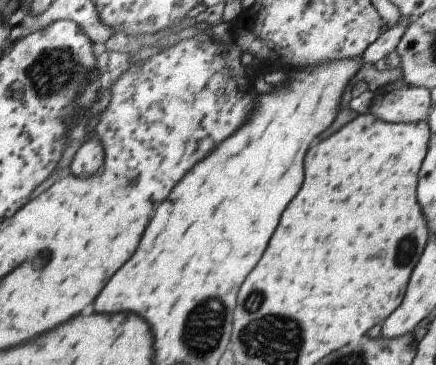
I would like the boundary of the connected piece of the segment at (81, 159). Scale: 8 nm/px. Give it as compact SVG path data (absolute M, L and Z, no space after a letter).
M92 133L75 152L70 164L71 174L82 177L94 176L98 170L102 171L105 158L102 142Z

